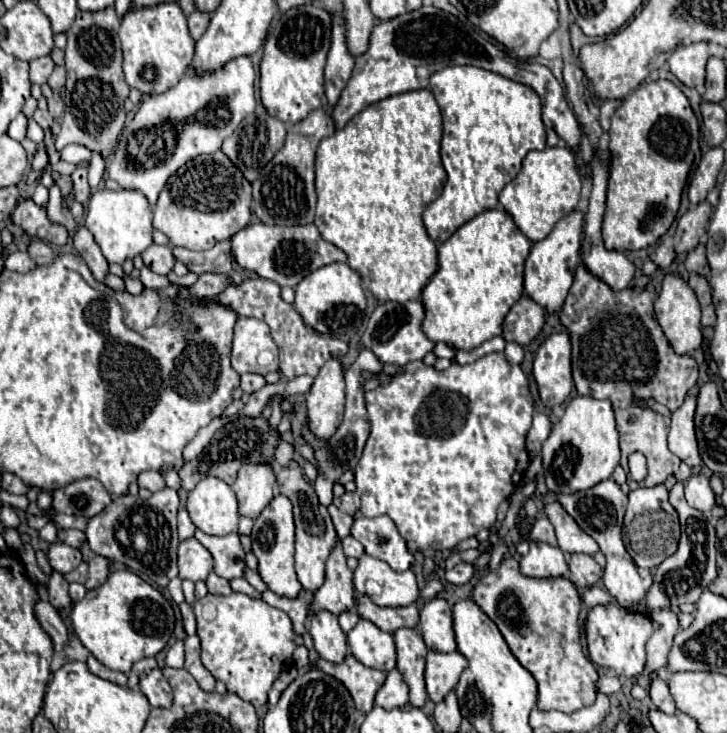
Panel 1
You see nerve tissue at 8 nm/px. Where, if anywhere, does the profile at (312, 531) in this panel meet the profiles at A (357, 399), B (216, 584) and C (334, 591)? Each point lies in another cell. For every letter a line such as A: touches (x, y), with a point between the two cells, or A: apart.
A: touches (317, 497)
B: apart
C: touches (324, 568)

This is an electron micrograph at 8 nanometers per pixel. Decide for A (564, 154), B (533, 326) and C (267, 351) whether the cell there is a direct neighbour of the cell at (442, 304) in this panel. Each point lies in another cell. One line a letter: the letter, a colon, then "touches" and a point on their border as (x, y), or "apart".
A: touches (515, 224)
B: touches (508, 313)
C: apart

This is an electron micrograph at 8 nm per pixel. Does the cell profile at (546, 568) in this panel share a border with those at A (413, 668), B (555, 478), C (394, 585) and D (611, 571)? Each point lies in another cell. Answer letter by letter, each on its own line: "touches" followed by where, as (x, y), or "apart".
A: apart
B: apart
C: apart
D: apart

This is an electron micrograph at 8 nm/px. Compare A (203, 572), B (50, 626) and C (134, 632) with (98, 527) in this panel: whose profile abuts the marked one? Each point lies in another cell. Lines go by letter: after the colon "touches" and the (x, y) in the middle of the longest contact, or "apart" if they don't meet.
A: touches (177, 558)
B: apart
C: touches (129, 569)

